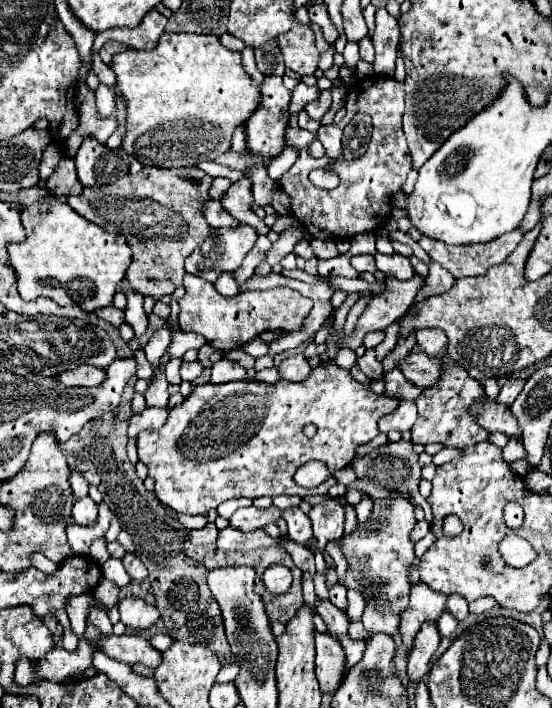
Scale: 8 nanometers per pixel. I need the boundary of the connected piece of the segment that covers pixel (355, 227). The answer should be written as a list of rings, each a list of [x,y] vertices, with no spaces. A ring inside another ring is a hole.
[[[372,75],[354,83],[346,97],[346,117],[340,123],[322,125],[316,133],[320,143],[326,147],[322,159],[312,159],[306,151],[312,137],[306,129],[288,129],[286,147],[298,149],[298,159],[288,173],[280,177],[280,189],[290,195],[290,213],[304,225],[304,229],[316,239],[332,237],[354,237],[364,231],[380,229],[388,223],[392,213],[390,197],[402,187],[408,171],[412,169],[412,159],[408,153],[406,137],[402,131],[404,115],[404,85],[392,77]],[[358,113],[370,115],[370,145],[366,153],[354,161],[342,159],[342,131],[350,119]],[[316,167],[332,169],[340,177],[340,185],[332,191],[316,191],[310,183],[308,173]]]

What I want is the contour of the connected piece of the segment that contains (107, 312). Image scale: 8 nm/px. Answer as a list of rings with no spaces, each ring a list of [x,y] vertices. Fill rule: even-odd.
[[[110,305],[110,307],[104,307],[104,309],[96,311],[96,315],[98,315],[100,319],[104,319],[104,321],[112,323],[114,327],[120,327],[120,325],[124,323],[124,313],[122,313],[120,309],[116,309],[114,305]]]

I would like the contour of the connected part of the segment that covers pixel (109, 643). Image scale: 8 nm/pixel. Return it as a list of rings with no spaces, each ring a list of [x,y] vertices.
[[[106,635],[100,637],[96,641],[96,645],[92,643],[92,647],[104,651],[108,657],[122,661],[126,665],[134,665],[134,663],[142,663],[146,667],[156,669],[162,663],[162,653],[156,651],[144,637],[140,635]]]

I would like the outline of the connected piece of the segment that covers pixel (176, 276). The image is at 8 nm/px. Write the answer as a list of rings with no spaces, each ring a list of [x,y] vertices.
[[[144,167],[138,175],[128,173],[112,185],[84,189],[82,195],[68,197],[66,201],[84,219],[110,233],[122,233],[126,237],[126,243],[132,249],[132,263],[126,271],[130,289],[142,297],[160,301],[182,285],[186,273],[184,259],[212,233],[212,227],[208,227],[202,213],[204,203],[210,199],[210,185],[212,177],[198,167]]]

